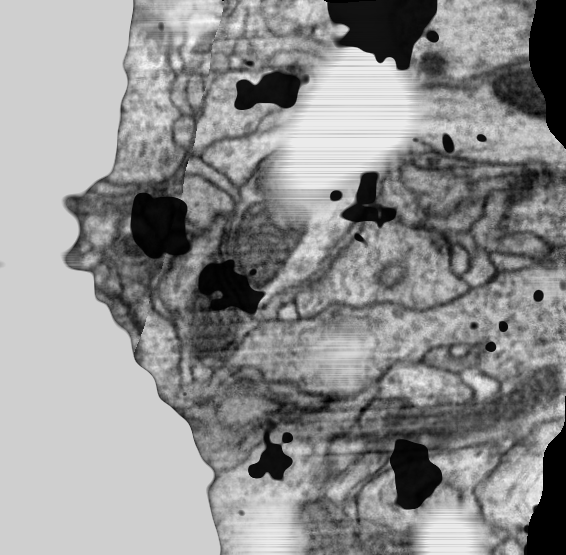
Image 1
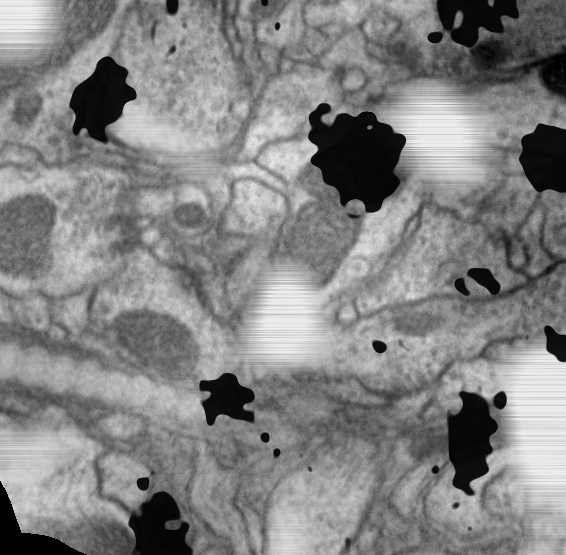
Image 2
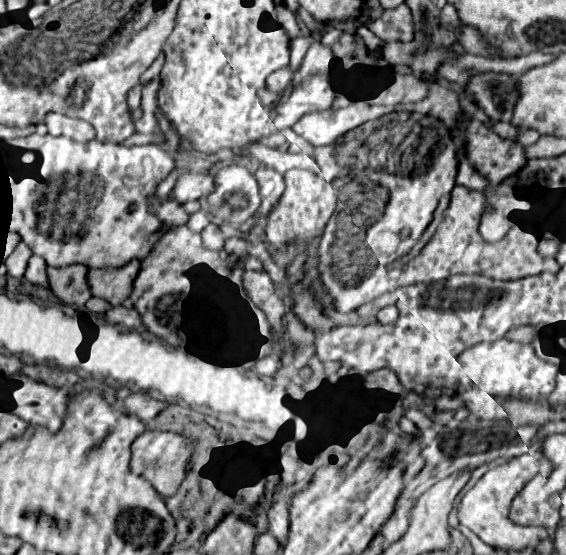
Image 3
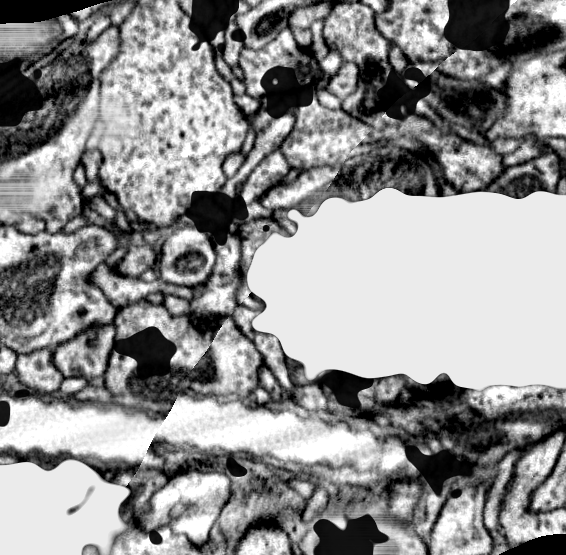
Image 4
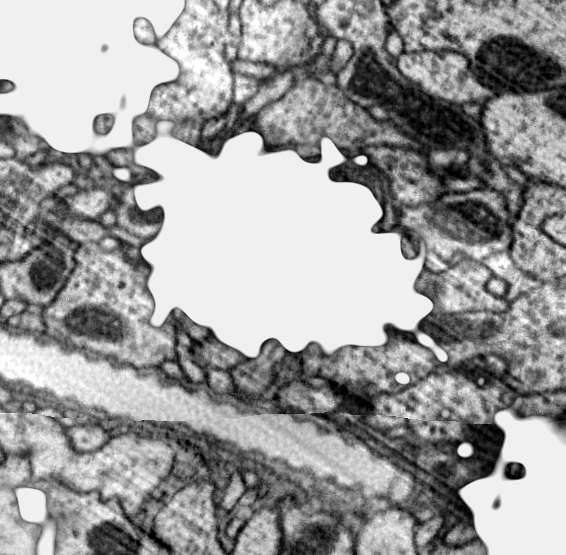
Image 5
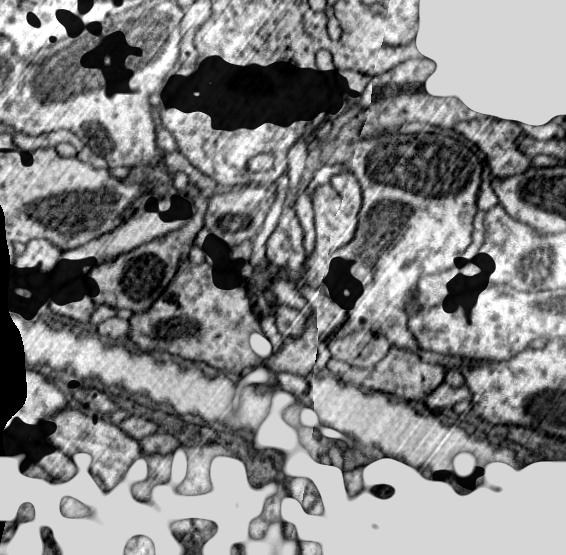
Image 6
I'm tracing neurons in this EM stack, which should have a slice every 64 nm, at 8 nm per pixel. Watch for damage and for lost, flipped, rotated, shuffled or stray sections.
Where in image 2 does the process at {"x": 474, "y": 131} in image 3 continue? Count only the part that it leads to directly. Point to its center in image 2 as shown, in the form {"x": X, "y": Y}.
{"x": 477, "y": 182}

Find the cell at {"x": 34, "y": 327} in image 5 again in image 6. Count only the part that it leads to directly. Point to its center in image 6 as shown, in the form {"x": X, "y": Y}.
{"x": 115, "y": 329}

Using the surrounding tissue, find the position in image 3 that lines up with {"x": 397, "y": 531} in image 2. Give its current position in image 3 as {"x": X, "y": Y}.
{"x": 424, "y": 530}

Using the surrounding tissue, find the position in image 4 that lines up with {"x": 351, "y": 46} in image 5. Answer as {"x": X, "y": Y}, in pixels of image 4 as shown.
{"x": 355, "y": 65}

